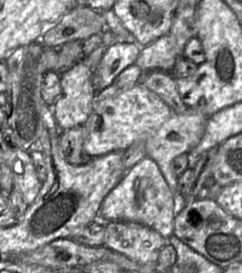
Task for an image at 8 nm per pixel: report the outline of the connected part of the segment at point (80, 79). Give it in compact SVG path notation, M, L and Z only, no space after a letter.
M100 45L60 75L61 93L52 106L60 130L84 125L89 118L97 92L92 84L92 74L106 49L105 45Z

